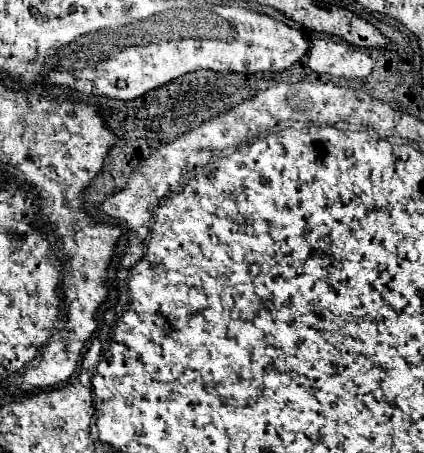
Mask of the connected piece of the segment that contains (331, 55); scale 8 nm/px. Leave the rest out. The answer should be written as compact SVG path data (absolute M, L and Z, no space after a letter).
M314 39L308 51L308 67L316 73L350 79L370 75L375 61L358 47L326 39Z

